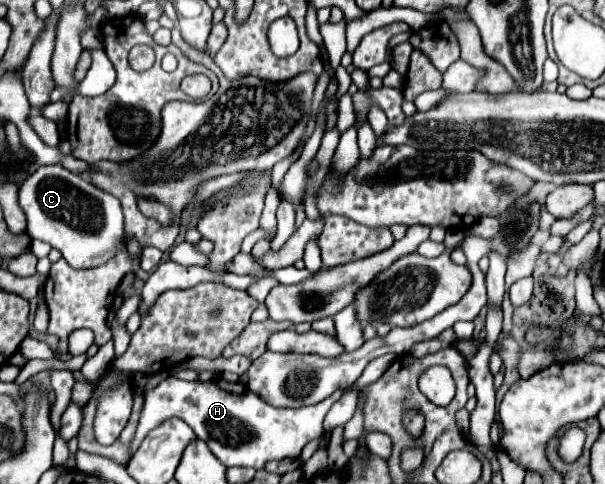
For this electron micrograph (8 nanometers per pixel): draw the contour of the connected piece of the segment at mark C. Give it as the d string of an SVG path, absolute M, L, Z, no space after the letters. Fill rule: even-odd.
M60 164L40 166L20 184L20 208L26 214L26 234L58 248L72 268L100 266L122 248L122 208L118 198L106 194L80 174Z

